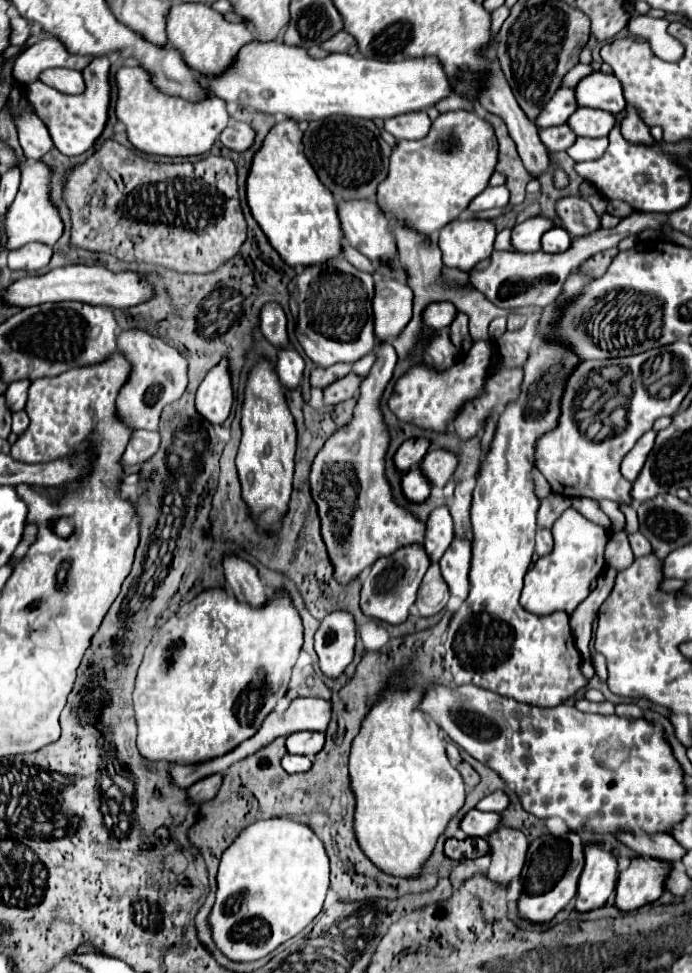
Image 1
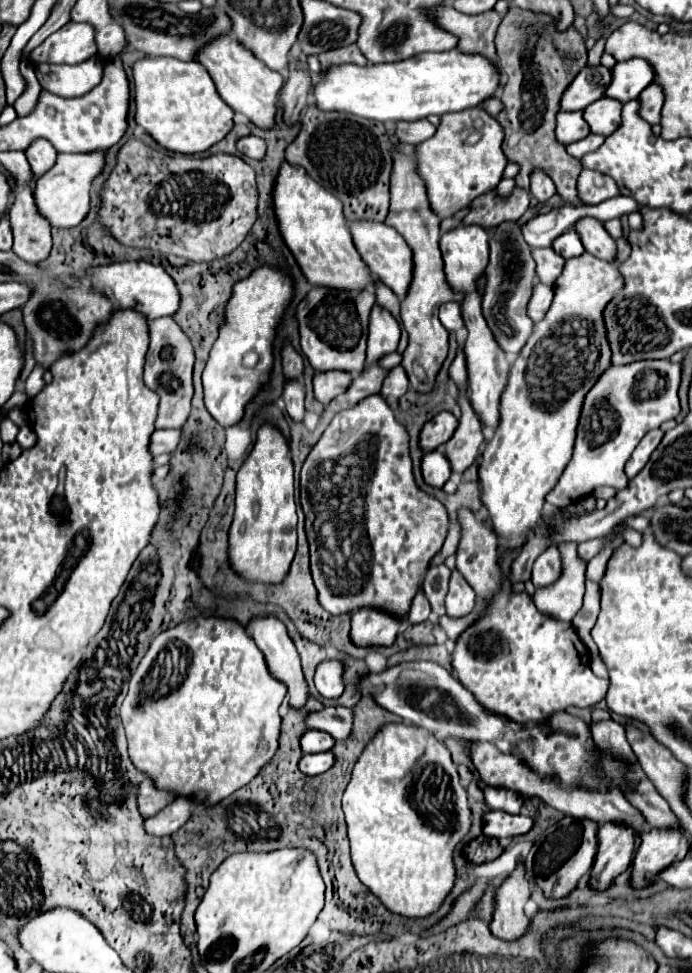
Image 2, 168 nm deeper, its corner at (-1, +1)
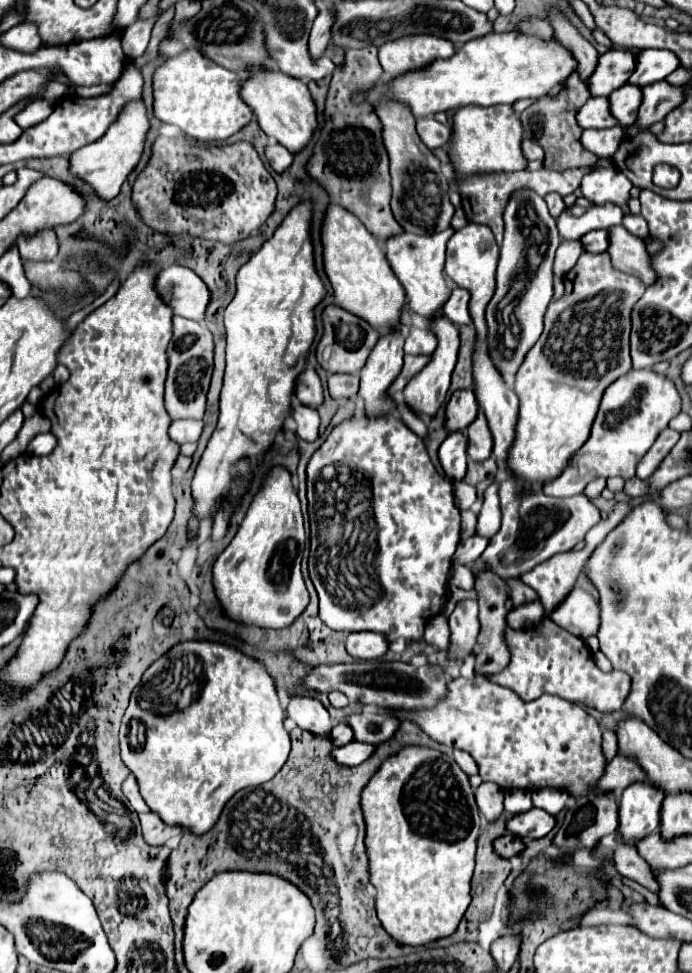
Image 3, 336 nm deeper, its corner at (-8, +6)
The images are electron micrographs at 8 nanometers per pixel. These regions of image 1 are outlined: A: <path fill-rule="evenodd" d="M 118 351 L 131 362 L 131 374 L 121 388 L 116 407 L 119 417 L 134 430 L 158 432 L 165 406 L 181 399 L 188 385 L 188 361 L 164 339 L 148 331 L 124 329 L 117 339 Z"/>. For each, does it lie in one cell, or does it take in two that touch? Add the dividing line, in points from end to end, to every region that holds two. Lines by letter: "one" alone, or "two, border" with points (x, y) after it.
A: one

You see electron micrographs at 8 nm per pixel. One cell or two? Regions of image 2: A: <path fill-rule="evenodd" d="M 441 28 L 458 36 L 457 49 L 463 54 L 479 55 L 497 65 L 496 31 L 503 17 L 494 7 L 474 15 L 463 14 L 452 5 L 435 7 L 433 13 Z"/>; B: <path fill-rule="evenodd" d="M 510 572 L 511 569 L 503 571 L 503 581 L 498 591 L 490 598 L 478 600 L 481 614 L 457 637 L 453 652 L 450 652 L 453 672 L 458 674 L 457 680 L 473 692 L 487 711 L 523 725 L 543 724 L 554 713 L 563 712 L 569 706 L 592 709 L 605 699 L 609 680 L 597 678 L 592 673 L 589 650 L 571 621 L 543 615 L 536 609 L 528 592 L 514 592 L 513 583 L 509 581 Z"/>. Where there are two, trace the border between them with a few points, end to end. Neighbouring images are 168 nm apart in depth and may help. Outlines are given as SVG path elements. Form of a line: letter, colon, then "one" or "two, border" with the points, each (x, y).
A: one
B: one

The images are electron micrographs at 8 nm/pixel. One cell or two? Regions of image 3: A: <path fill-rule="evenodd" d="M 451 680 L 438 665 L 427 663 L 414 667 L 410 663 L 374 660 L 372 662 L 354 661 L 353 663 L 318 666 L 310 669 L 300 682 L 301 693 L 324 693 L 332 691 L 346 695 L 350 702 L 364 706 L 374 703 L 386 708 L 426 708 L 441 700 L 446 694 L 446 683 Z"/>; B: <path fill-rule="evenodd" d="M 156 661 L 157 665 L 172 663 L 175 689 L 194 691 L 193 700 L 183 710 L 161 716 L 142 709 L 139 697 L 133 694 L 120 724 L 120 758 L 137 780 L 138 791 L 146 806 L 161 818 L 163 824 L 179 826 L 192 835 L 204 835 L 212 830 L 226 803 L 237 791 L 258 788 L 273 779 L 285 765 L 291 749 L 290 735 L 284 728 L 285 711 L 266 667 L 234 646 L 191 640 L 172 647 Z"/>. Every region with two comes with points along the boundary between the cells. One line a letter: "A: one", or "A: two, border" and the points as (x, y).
A: one
B: one

